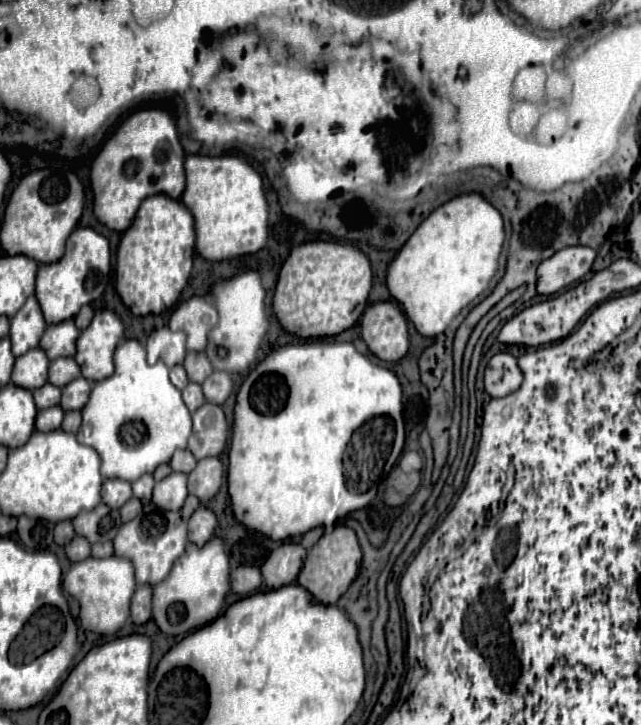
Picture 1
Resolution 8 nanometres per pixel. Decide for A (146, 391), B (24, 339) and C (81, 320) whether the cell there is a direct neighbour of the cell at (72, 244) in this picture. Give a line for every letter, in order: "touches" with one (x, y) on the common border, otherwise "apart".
A: apart
B: touches (41, 310)
C: touches (79, 311)

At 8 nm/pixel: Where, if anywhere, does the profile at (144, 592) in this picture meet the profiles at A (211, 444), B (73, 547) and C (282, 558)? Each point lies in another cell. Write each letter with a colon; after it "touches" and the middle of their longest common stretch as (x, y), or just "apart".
A: apart
B: apart
C: apart

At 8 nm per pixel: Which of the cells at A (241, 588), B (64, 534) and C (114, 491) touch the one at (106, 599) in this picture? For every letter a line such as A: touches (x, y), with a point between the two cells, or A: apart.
A: apart
B: apart
C: apart

